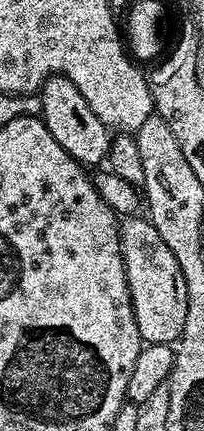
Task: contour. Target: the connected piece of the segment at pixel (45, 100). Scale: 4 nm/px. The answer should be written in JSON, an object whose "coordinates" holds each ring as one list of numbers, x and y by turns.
{"coordinates":[[49,75,42,83,40,92,40,118,42,124,56,137,60,149,68,152,72,158,83,165,98,163,107,158,110,154,111,132,105,123,92,113,92,105,84,101,80,89,68,81,68,77,63,75]]}

